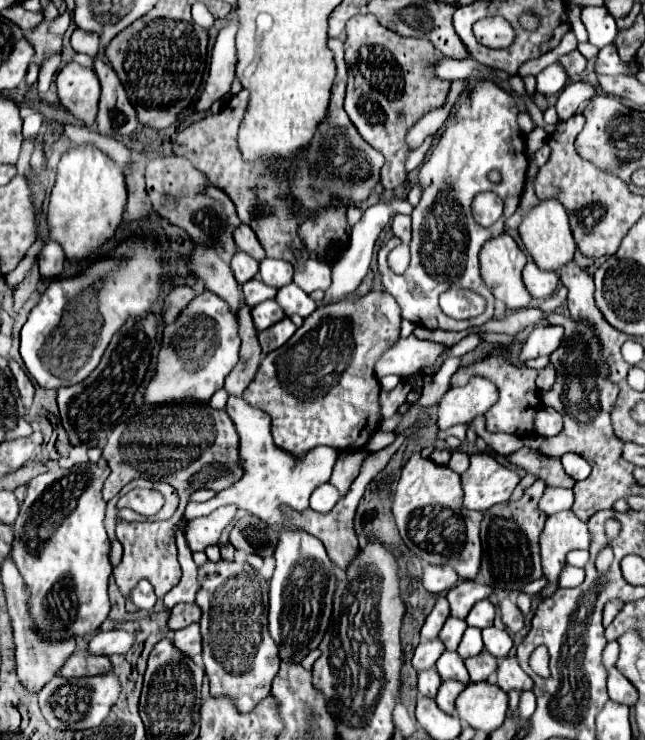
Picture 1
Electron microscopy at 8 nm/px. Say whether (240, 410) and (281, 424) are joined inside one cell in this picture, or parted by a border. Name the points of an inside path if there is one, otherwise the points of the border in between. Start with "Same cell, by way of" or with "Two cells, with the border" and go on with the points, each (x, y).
Two cells, with the border (241, 396), (252, 407), (263, 410), (271, 416), (271, 433), (274, 444), (279, 449), (290, 453), (291, 457), (299, 460)

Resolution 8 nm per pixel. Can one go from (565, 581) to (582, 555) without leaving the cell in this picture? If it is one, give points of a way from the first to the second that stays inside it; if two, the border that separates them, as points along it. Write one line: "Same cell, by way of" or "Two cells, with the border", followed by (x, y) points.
Two cells, with the border (566, 565), (584, 569)

